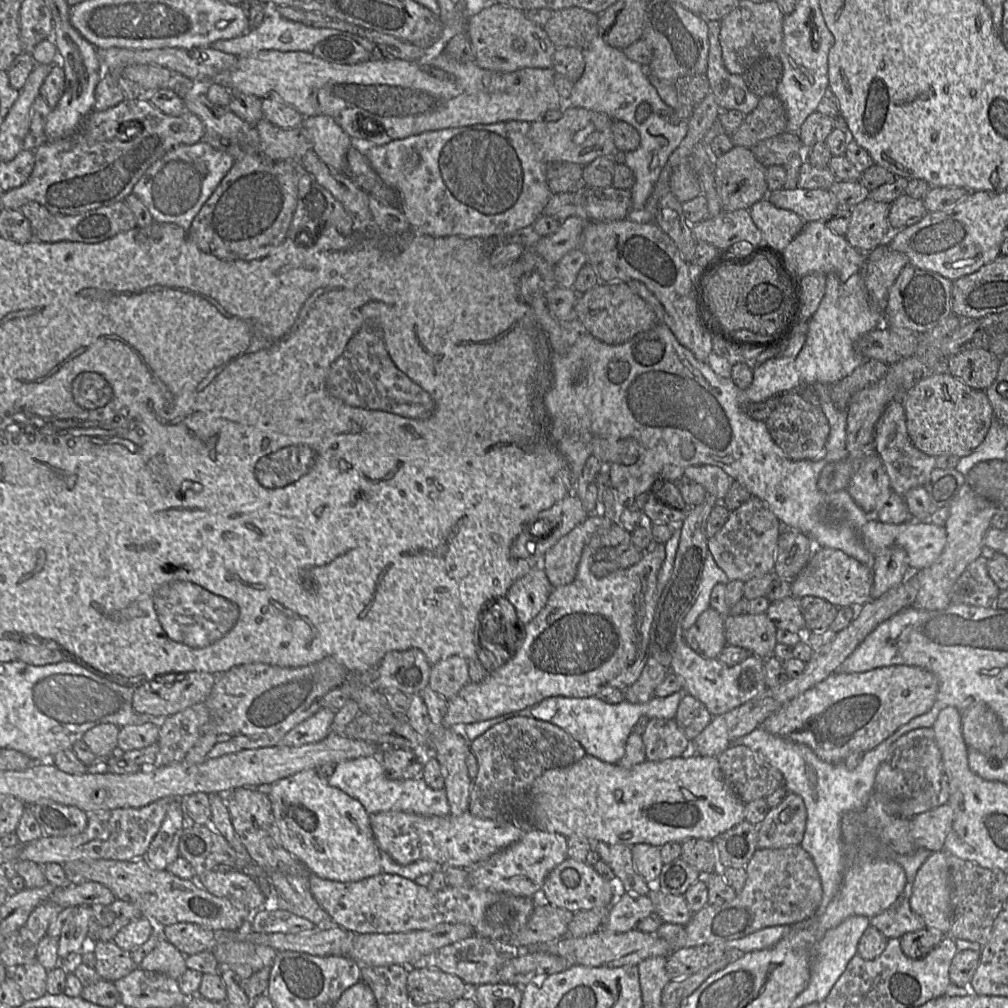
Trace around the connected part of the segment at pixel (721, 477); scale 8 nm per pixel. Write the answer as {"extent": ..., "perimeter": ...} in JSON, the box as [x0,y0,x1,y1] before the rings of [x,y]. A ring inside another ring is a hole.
{"extent":[684,465,734,502],"perimeter":[[[712,465],[688,466],[684,476],[702,485],[710,498],[721,502],[734,482],[734,479],[721,468]]]}

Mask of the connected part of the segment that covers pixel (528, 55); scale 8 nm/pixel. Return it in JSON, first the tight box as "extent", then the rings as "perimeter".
{"extent":[465,3,557,72],"perimeter":[[[495,3],[468,17],[465,32],[475,54],[475,63],[480,68],[497,72],[552,68],[557,48],[544,29],[529,21],[519,9]]]}

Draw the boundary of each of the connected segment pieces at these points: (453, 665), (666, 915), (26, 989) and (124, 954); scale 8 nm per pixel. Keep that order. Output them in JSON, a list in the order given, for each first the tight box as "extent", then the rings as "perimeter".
[{"extent":[429,657,470,701],"perimeter":[[[447,657],[431,665],[429,686],[447,701],[470,682],[468,670],[465,658]]]},{"extent":[647,886,693,926],"perimeter":[[[651,886],[647,896],[654,905],[655,913],[661,917],[663,922],[685,926],[693,915],[683,895],[665,893],[657,886]]]},{"extent":[9,960,48,1001],"perimeter":[[[36,960],[9,969],[25,1001],[35,1000],[47,992],[48,971]]]},{"extent":[90,941,138,982],"perimeter":[[[98,941],[90,948],[95,954],[95,970],[102,980],[115,982],[138,968],[131,952],[121,949],[113,941]]]}]

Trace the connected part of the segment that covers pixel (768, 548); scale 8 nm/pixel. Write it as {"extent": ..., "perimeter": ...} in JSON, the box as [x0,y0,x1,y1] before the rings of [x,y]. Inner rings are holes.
{"extent":[708,496,782,582],"perimeter":[[[751,496],[730,516],[718,533],[708,540],[708,549],[716,564],[729,580],[746,582],[752,578],[771,573],[774,570],[778,537],[782,524],[767,504]]]}

